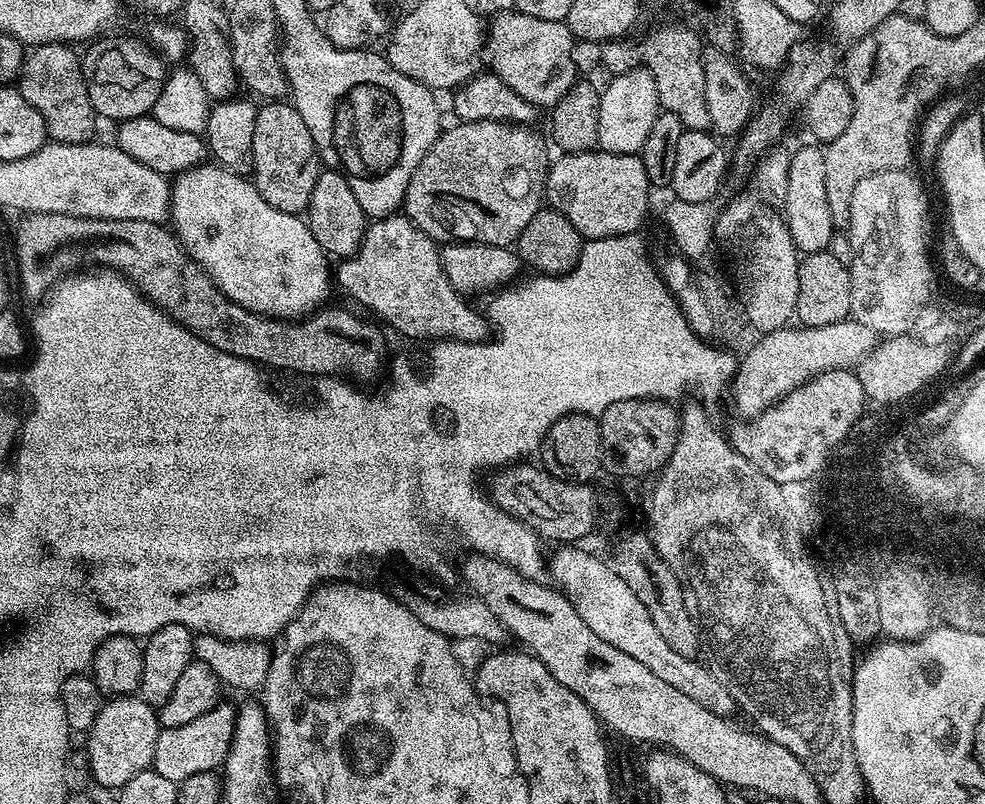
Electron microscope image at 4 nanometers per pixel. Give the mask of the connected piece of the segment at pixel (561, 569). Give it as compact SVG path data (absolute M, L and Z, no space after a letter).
M584 546L557 547L560 549L550 556L550 576L552 572L553 578L557 580L555 583L571 597L574 610L581 615L583 622L586 622L603 642L630 654L631 658L642 662L663 681L677 690L682 690L687 697L694 698L699 705L716 715L731 717L731 712L736 708L736 700L732 697L733 689L727 683L724 685L706 665L700 664L699 659L691 660L676 654L673 648L666 644L662 635L658 634L646 607L618 576L613 565L607 559L604 561L591 556L586 549L580 547Z

